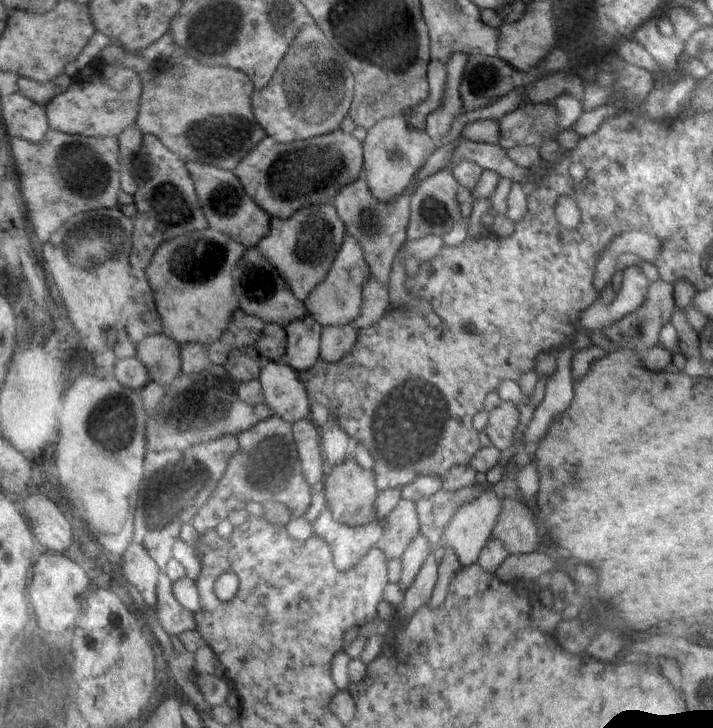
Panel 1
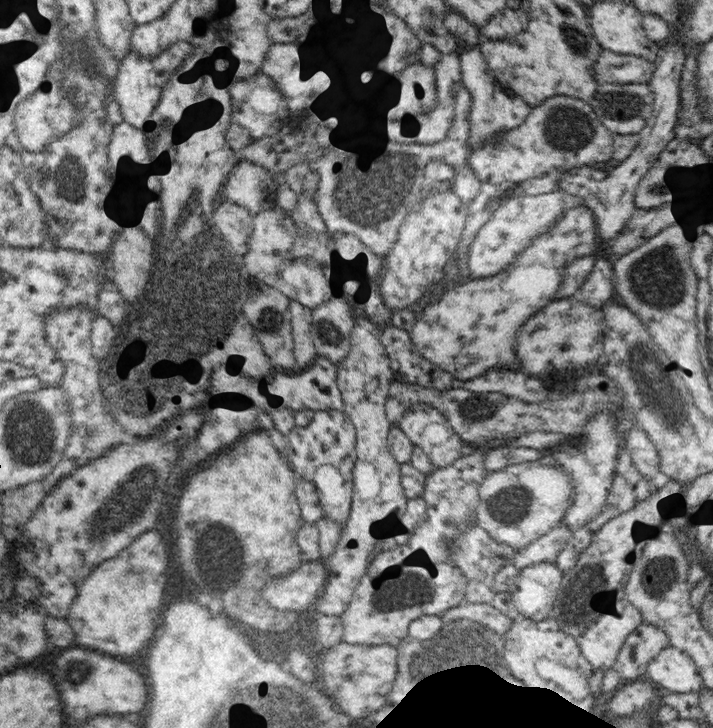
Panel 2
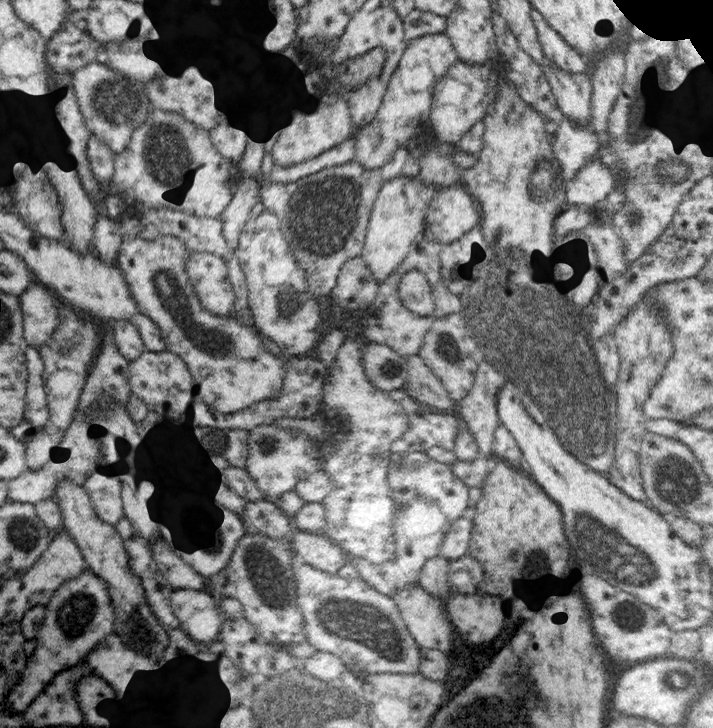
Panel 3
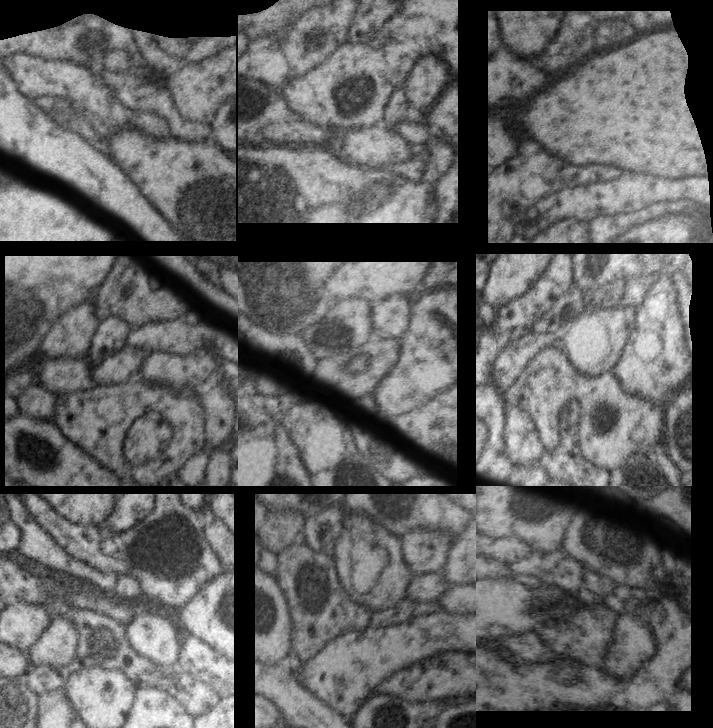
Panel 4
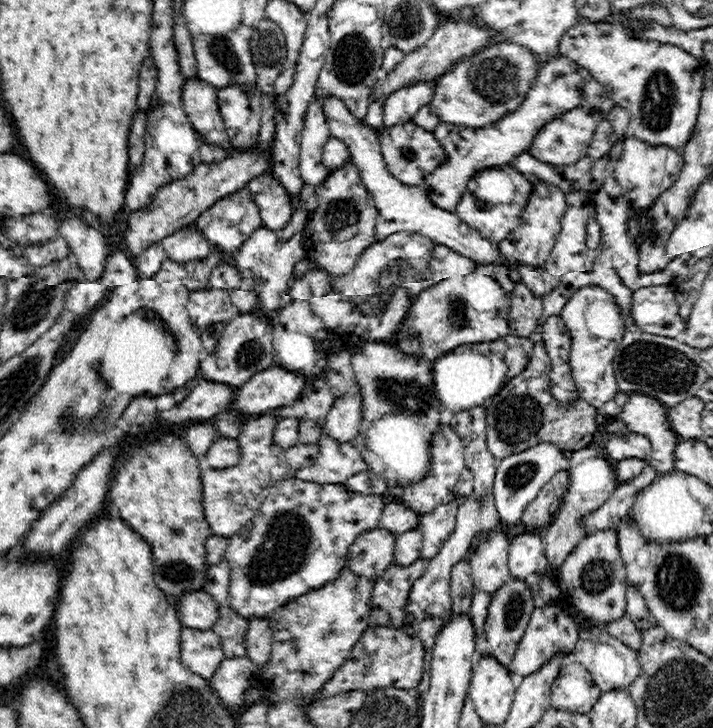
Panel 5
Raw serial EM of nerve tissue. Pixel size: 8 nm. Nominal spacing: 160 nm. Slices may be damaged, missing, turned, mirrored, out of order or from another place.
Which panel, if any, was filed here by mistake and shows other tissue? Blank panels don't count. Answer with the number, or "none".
1

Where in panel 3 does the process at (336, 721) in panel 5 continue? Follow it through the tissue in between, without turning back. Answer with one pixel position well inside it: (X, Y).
(259, 578)

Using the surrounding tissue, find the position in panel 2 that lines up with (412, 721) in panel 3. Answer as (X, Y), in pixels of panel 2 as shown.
(350, 695)

